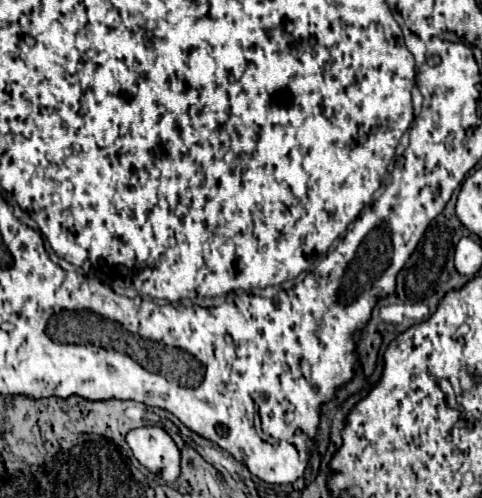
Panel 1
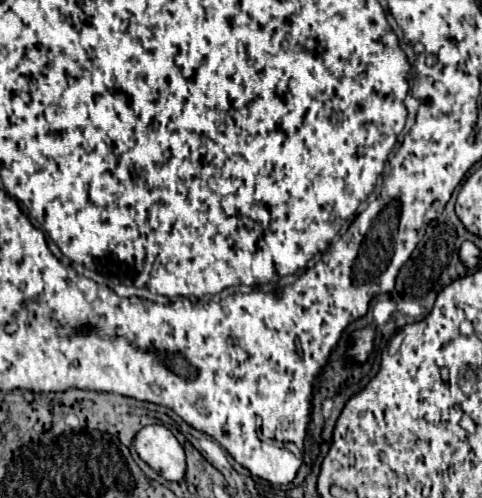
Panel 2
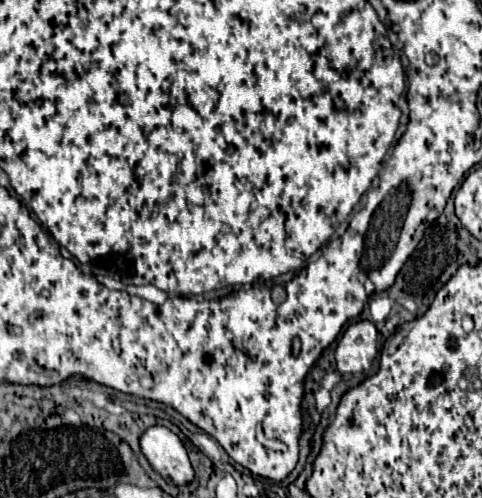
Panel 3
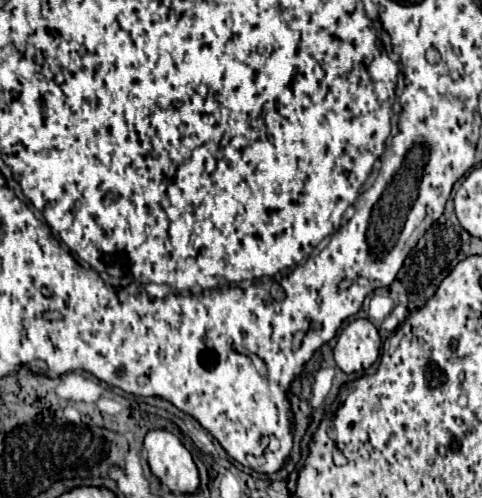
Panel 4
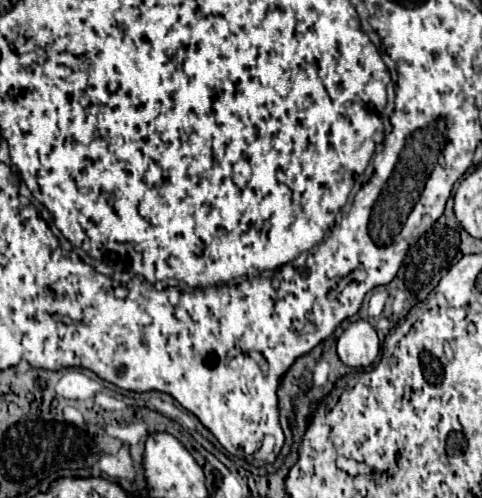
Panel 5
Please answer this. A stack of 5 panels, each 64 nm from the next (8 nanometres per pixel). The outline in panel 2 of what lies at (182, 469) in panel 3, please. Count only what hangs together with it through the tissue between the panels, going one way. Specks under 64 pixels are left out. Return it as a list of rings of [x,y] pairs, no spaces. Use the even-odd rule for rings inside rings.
[[[160,424],[142,428],[134,440],[136,452],[162,478],[182,482],[186,476],[186,454],[176,436]]]

